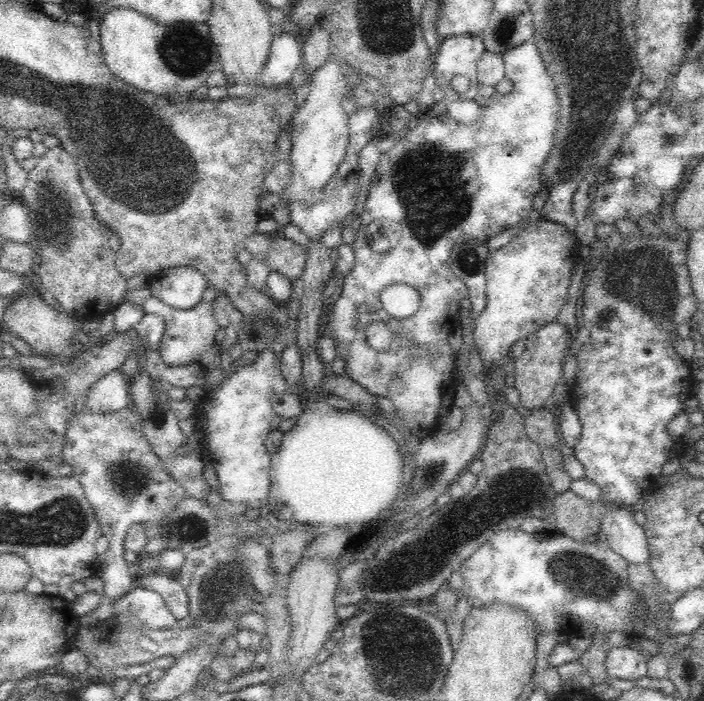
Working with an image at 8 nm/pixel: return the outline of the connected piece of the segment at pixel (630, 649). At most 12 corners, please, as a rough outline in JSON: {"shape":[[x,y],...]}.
{"shape":[[634,645],[610,648],[604,660],[609,676],[638,680],[647,662]]}

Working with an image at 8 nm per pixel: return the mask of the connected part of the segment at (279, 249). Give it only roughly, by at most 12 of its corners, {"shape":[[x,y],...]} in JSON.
{"shape":[[275,234],[264,259],[271,271],[301,278],[304,246]]}

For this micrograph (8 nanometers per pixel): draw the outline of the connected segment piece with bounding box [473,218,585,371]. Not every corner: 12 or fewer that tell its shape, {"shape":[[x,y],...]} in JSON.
{"shape":[[542,220],[490,251],[473,346],[486,371],[568,298],[582,245]]}

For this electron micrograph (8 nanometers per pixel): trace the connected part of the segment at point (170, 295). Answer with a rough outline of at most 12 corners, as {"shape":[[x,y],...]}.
{"shape":[[191,266],[168,267],[147,277],[151,296],[188,310],[208,284]]}

